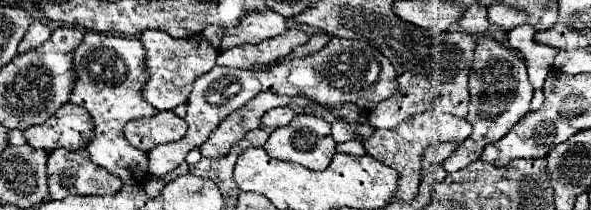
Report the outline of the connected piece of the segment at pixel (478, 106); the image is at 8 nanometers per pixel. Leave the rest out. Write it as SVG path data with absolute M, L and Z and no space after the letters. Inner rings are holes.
M482 34L476 38L474 48L474 60L470 64L470 76L468 76L468 88L470 88L470 106L466 120L472 124L472 134L454 150L450 158L446 158L444 168L446 172L458 172L466 166L470 166L474 160L480 158L480 150L486 144L498 142L508 130L528 112L534 88L526 74L524 60L516 58L512 48L506 48L504 44L496 42L494 38Z

